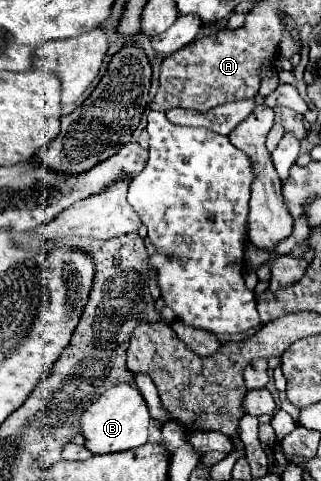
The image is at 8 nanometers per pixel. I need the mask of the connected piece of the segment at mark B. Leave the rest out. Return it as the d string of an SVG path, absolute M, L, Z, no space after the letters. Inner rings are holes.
M127 383L115 385L107 389L97 401L93 401L93 405L89 405L81 413L81 435L85 439L83 445L93 455L105 455L105 453L117 453L117 451L141 447L143 443L147 443L149 419L151 417L141 393Z

